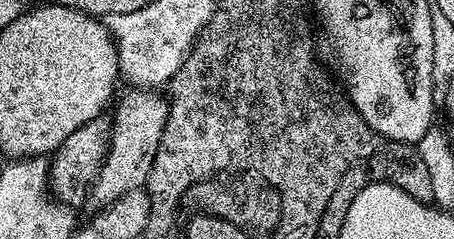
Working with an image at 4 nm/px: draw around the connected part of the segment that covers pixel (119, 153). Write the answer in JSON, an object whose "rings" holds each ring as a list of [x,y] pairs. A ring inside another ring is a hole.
{"rings":[[[133,87],[121,98],[116,112],[111,113],[112,133],[108,143],[108,157],[105,158],[98,178],[90,189],[90,200],[93,200],[96,206],[114,202],[122,194],[141,191],[147,185],[168,117],[168,101],[158,93],[159,91],[151,88]]]}

